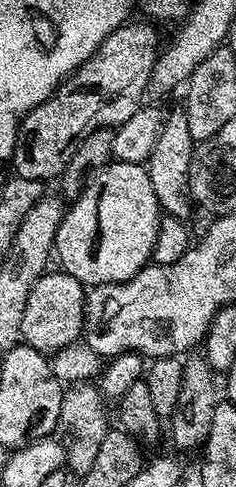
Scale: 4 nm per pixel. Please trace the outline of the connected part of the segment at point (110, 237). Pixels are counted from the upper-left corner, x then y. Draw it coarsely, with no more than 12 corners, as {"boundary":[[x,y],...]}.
{"boundary":[[111,161],[54,241],[83,287],[151,261],[160,211],[145,165]]}

